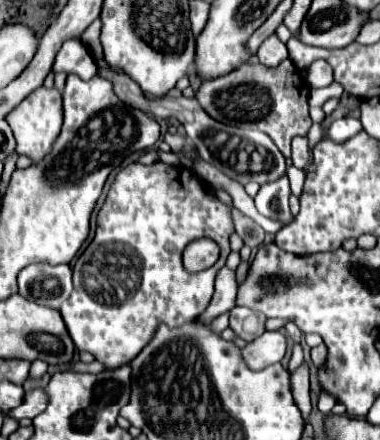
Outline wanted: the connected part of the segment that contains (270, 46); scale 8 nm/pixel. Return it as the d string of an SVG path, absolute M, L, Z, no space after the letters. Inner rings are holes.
M273 33L261 43L261 47L257 51L257 57L263 65L277 67L283 59L287 59L287 45Z

